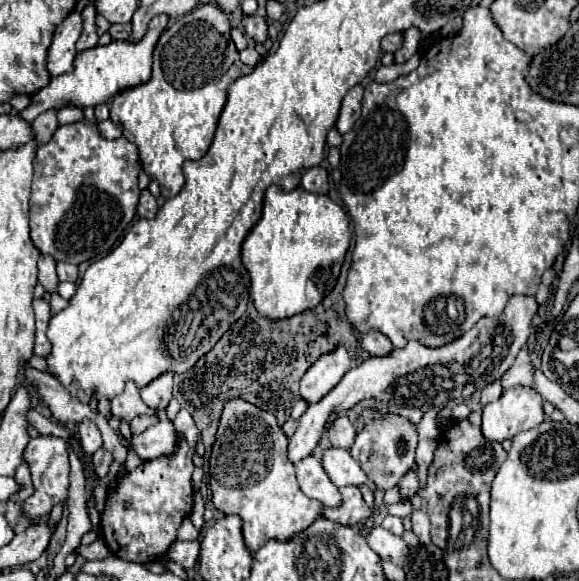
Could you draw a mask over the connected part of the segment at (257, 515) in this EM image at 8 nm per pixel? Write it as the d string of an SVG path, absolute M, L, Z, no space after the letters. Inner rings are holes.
M229 400L223 408L223 416L219 422L217 430L217 440L213 444L211 460L209 460L209 470L211 470L211 494L213 494L213 504L219 512L225 516L241 516L241 530L243 530L243 540L245 546L255 552L263 542L275 538L279 542L287 542L287 538L295 538L295 534L301 534L315 522L319 516L323 516L323 504L317 500L307 498L297 484L295 478L295 468L287 458L287 436L283 430L277 426L277 420L273 414L245 402L245 400Z

